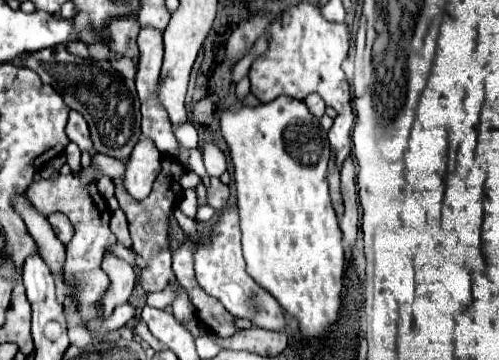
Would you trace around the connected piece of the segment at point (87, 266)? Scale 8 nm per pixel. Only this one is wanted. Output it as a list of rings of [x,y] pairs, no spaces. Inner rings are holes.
[[[98,153],[98,155],[92,157],[92,163],[88,167],[82,167],[80,171],[70,171],[68,175],[58,175],[54,179],[34,181],[24,193],[28,201],[32,203],[32,207],[36,207],[42,215],[48,216],[54,211],[60,211],[74,225],[74,237],[66,245],[64,281],[68,283],[72,293],[76,293],[76,291],[80,293],[80,287],[82,287],[82,281],[84,281],[86,295],[90,295],[88,327],[92,325],[92,321],[102,319],[102,297],[110,287],[110,279],[102,271],[100,263],[102,263],[102,257],[104,257],[106,249],[116,243],[116,237],[108,227],[110,209],[108,209],[105,199],[98,192],[96,179],[98,179],[98,175],[108,175],[110,179],[114,179],[116,175],[122,175],[122,173],[124,173],[124,161],[118,161],[118,159],[112,159],[112,157],[106,157],[106,155]]]

